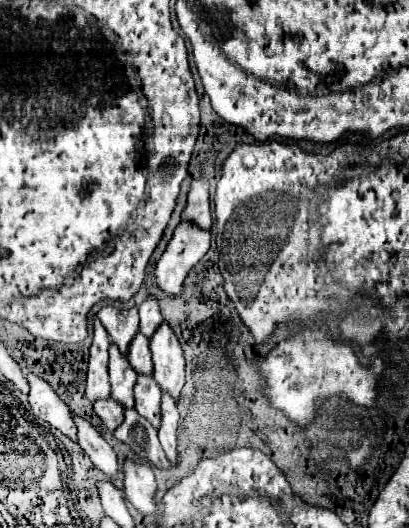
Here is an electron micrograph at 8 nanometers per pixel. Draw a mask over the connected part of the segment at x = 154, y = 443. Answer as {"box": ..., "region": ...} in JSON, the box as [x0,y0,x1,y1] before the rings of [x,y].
{"box":[113,410,171,470],"region":[[[135,410],[125,412],[125,420],[123,424],[113,432],[113,436],[127,444],[129,450],[135,454],[135,458],[139,460],[147,460],[151,466],[167,470],[171,468],[159,438],[157,438],[157,430],[151,428],[151,424],[147,424],[147,420],[143,420],[143,416],[139,416]]]}

